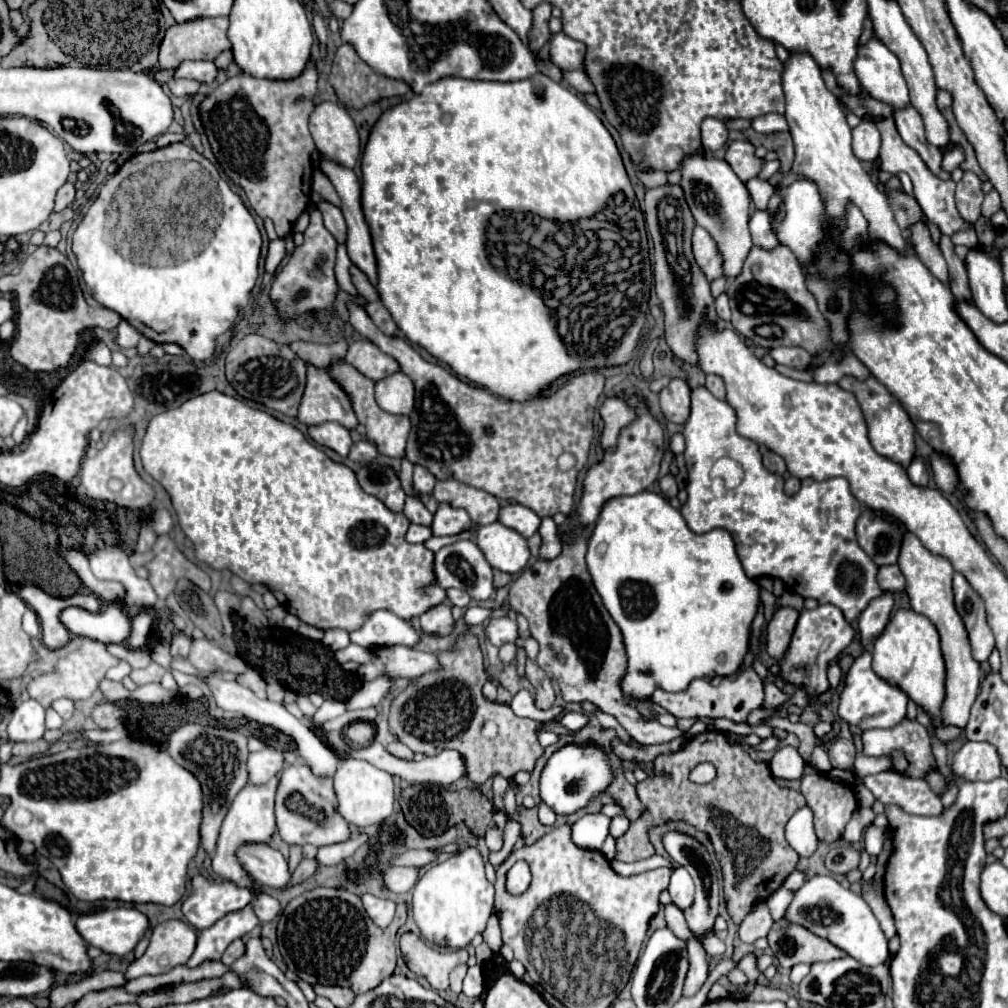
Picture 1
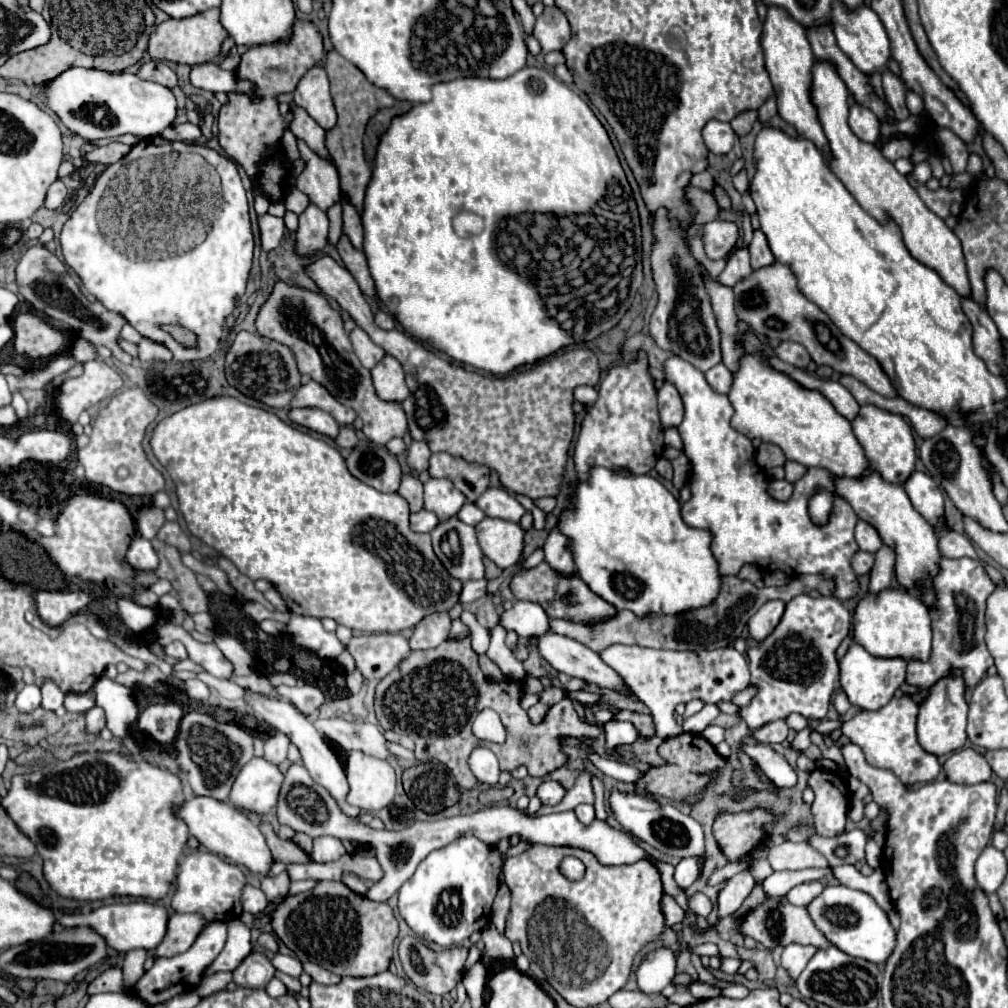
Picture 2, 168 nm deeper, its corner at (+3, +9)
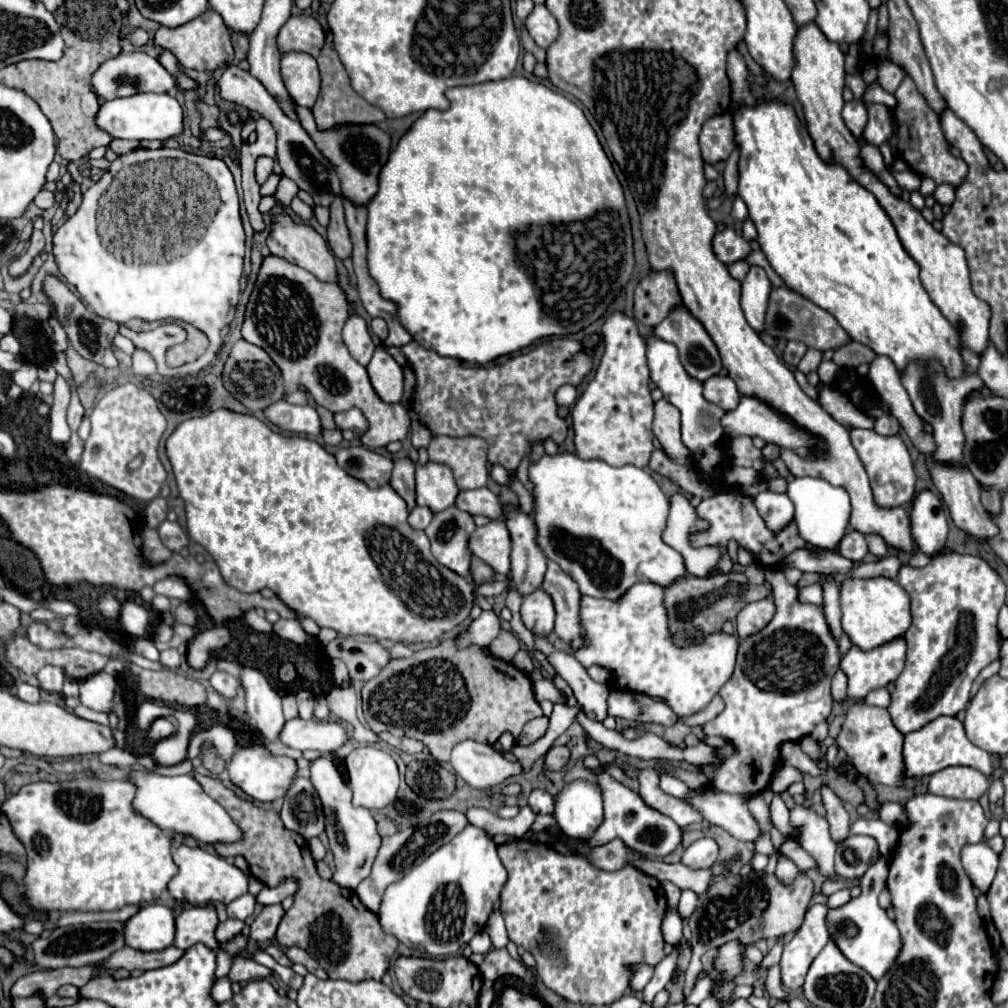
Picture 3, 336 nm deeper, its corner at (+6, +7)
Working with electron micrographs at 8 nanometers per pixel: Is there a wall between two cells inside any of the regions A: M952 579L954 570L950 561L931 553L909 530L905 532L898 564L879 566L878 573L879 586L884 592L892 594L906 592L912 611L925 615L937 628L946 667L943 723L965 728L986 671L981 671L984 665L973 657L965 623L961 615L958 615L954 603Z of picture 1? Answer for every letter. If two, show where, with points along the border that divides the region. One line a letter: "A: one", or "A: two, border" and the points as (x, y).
A: two, border (898, 563), (898, 567), (905, 580), (906, 591)

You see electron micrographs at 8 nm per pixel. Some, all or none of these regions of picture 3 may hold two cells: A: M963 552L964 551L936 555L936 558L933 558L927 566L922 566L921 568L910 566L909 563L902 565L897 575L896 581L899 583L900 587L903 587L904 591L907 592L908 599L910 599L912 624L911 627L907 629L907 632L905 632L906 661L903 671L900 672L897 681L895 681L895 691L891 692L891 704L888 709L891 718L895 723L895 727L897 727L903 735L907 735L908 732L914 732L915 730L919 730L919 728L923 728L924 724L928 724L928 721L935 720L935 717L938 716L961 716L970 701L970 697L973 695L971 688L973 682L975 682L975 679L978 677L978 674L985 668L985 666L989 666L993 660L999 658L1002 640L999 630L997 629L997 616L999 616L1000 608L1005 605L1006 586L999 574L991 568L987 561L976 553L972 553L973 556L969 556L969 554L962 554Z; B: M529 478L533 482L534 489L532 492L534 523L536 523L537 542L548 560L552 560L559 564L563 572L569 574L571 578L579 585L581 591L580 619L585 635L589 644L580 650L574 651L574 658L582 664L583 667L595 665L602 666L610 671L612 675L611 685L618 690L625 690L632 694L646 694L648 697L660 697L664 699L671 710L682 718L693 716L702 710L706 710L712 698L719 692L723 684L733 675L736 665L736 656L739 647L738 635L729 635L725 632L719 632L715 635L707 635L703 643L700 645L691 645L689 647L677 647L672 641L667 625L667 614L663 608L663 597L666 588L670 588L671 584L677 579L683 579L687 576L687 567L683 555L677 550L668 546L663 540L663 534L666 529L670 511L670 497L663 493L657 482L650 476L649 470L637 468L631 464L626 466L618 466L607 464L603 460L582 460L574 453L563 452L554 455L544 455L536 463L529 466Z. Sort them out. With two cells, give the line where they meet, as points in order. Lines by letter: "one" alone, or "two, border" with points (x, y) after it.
A: one
B: two, border (664, 590), (656, 583), (639, 582), (635, 583), (616, 600), (588, 595), (582, 596)

